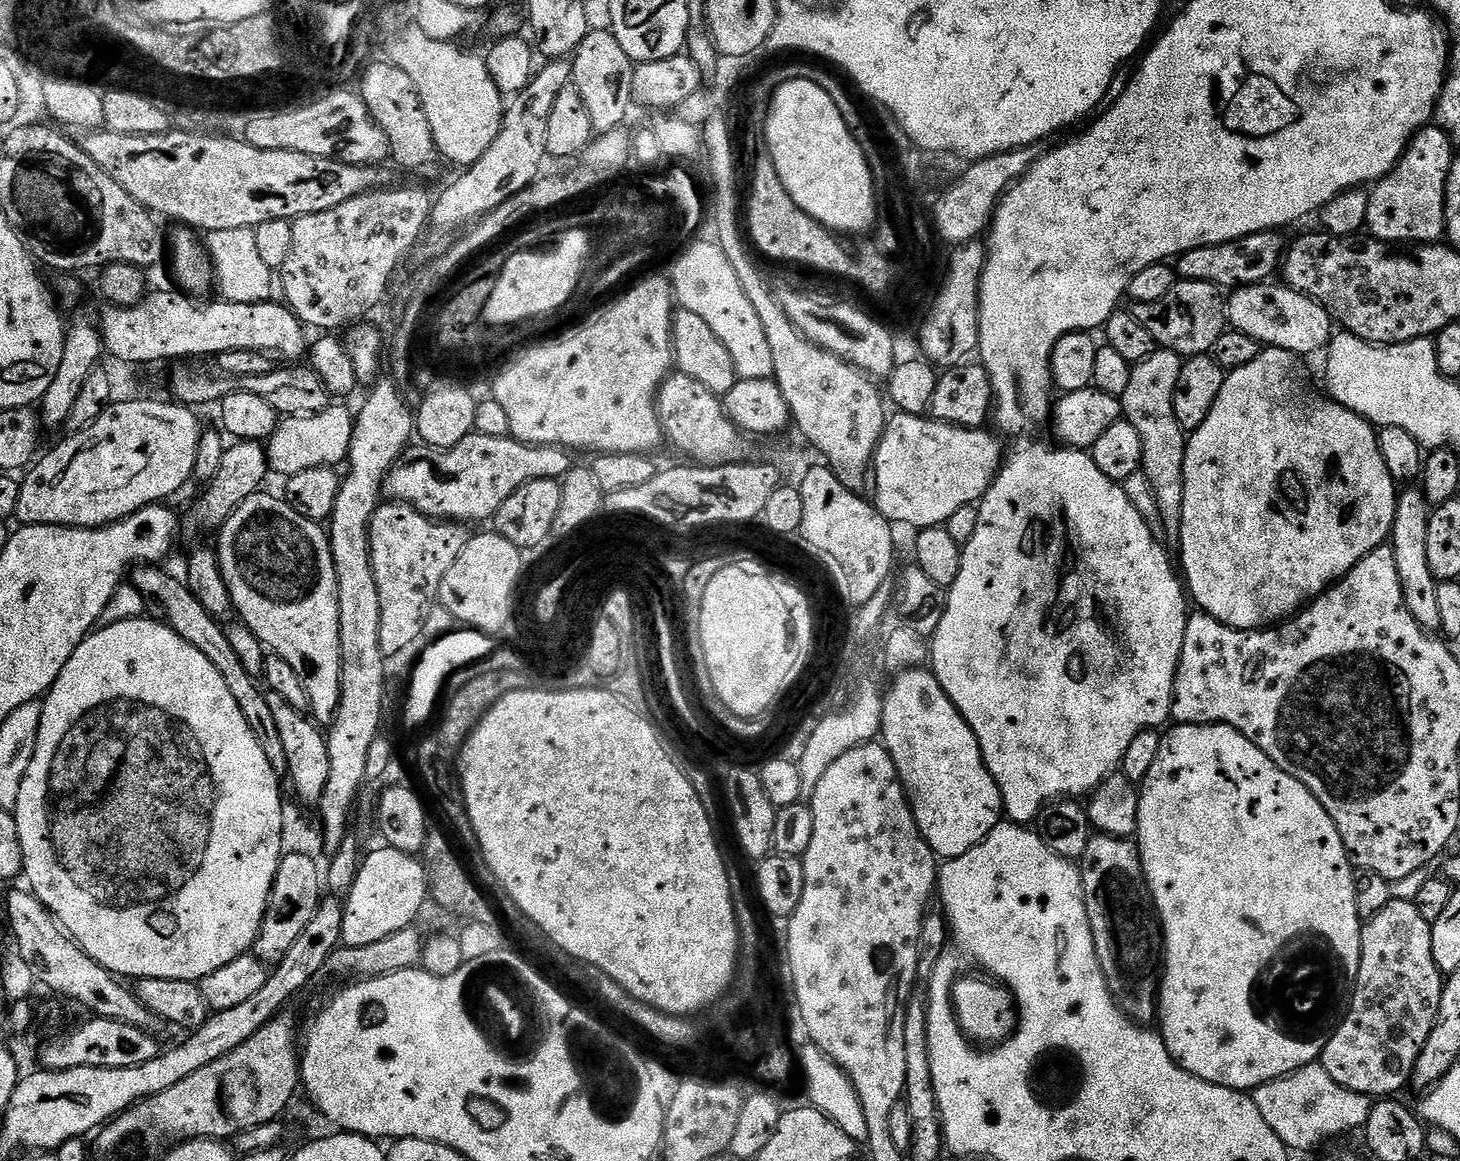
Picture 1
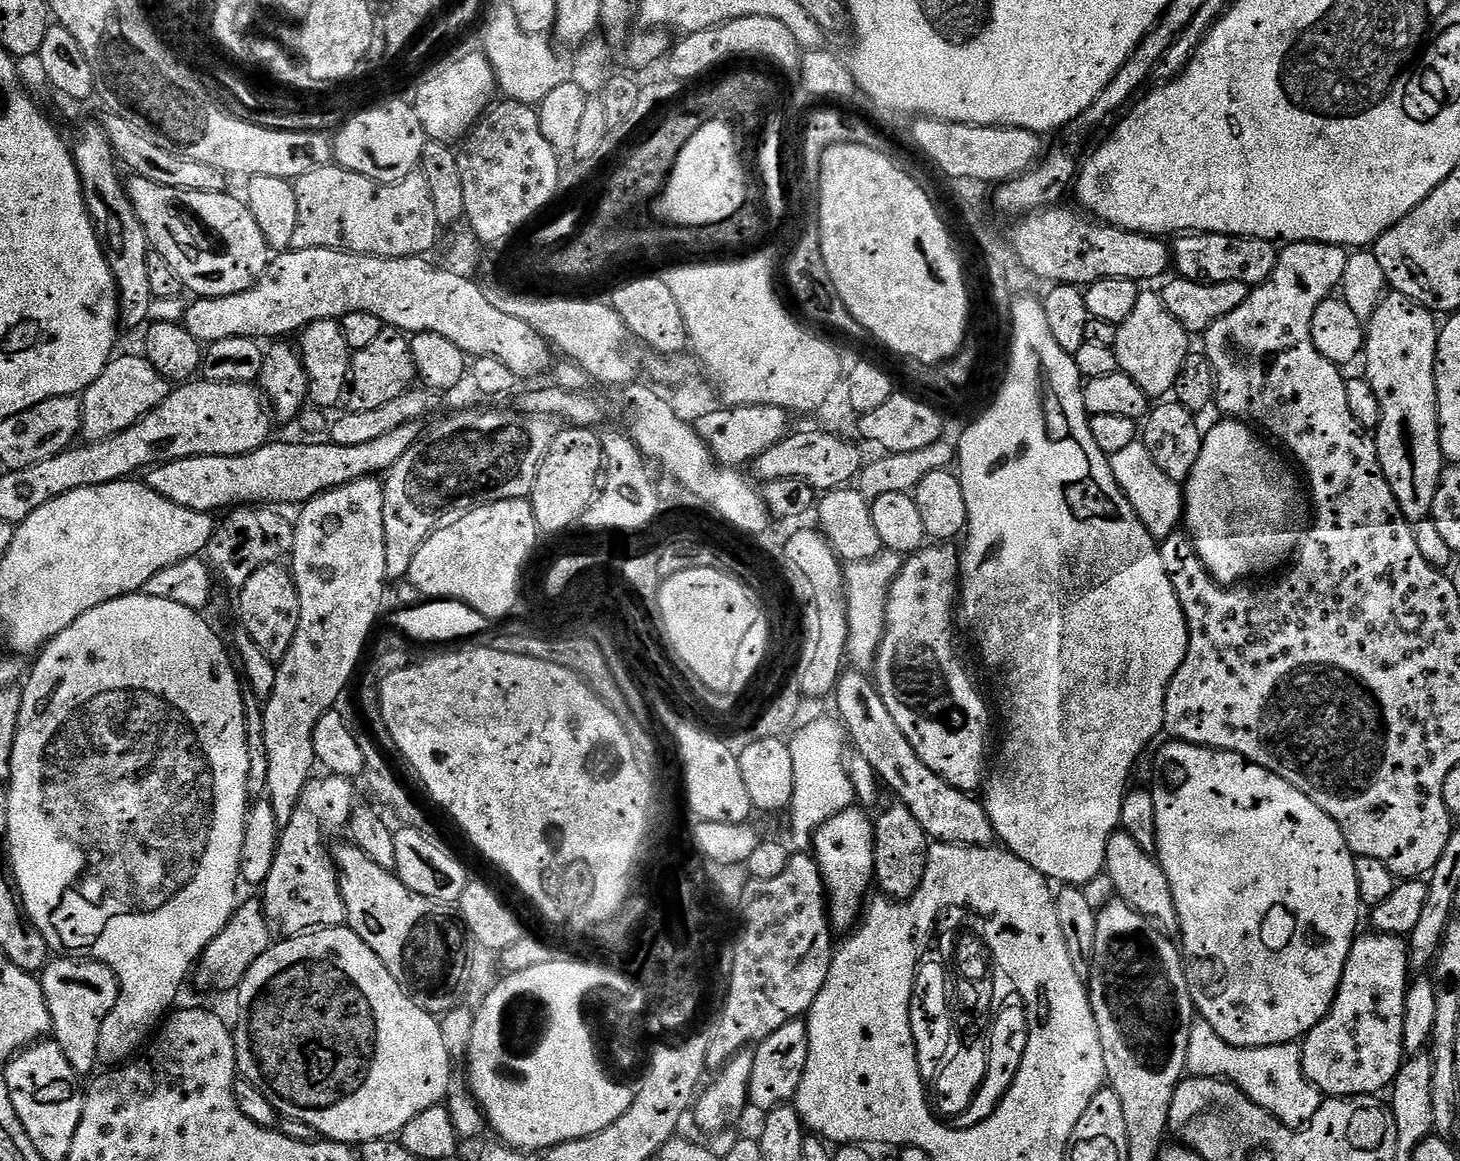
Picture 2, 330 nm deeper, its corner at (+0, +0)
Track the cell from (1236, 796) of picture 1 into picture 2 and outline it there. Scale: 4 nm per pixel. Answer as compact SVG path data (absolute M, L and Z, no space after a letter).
M1184 740L1168 742L1168 745L1161 750L1156 756L1156 764L1160 767L1160 777L1156 780L1156 785L1151 785L1150 791L1154 798L1154 806L1156 807L1156 817L1158 818L1158 842L1156 843L1156 851L1154 853L1160 868L1166 874L1166 878L1170 882L1170 890L1174 898L1174 906L1176 907L1176 918L1178 921L1178 932L1184 935L1184 944L1182 940L1182 955L1184 957L1184 973L1186 974L1186 982L1188 989L1192 995L1192 1005L1195 1006L1199 1019L1210 1022L1210 1026L1214 1026L1214 1034L1218 1034L1218 1038L1222 1038L1226 1042L1230 1042L1230 1046L1238 1046L1239 1048L1261 1048L1262 1046L1274 1046L1275 1044L1295 1044L1303 1041L1308 1032L1314 1026L1318 1026L1318 1022L1322 1022L1322 1018L1328 1016L1328 1011L1332 1008L1332 1003L1336 1001L1336 995L1340 989L1342 982L1342 974L1344 967L1348 961L1348 955L1352 949L1352 942L1358 935L1356 923L1360 920L1360 912L1362 913L1362 905L1360 895L1358 894L1358 878L1356 877L1356 857L1352 855L1348 849L1346 838L1342 834L1342 830L1334 822L1334 818L1330 818L1330 814L1326 814L1320 809L1314 801L1306 794L1302 794L1302 790L1298 790L1290 782L1286 782L1282 778L1278 778L1278 774L1274 774L1270 770L1266 770L1257 764L1251 764L1246 758L1242 758L1233 752L1223 752L1217 748L1203 748L1197 744L1188 744Z

